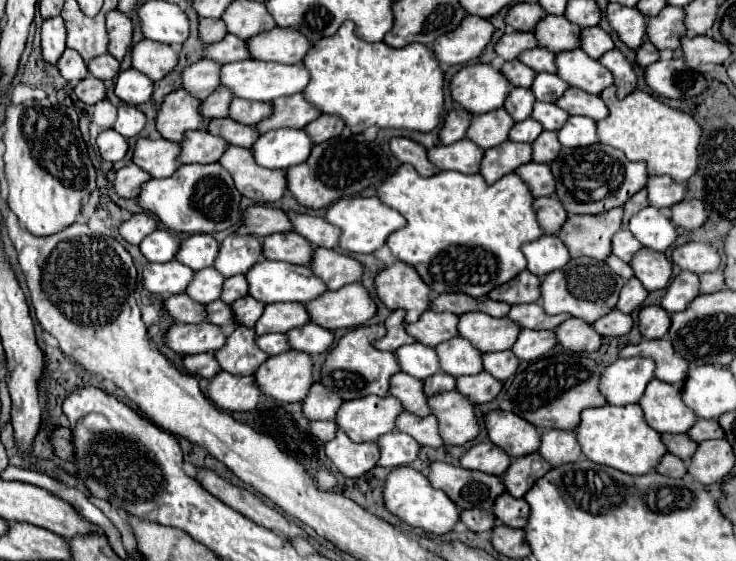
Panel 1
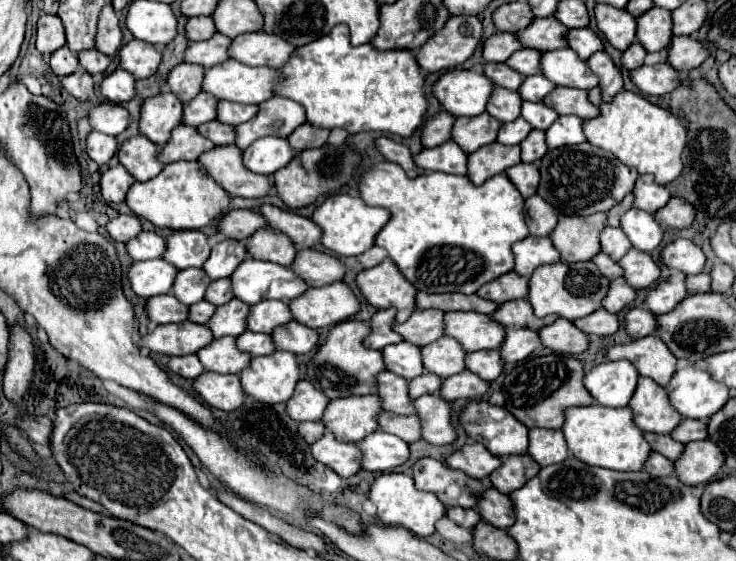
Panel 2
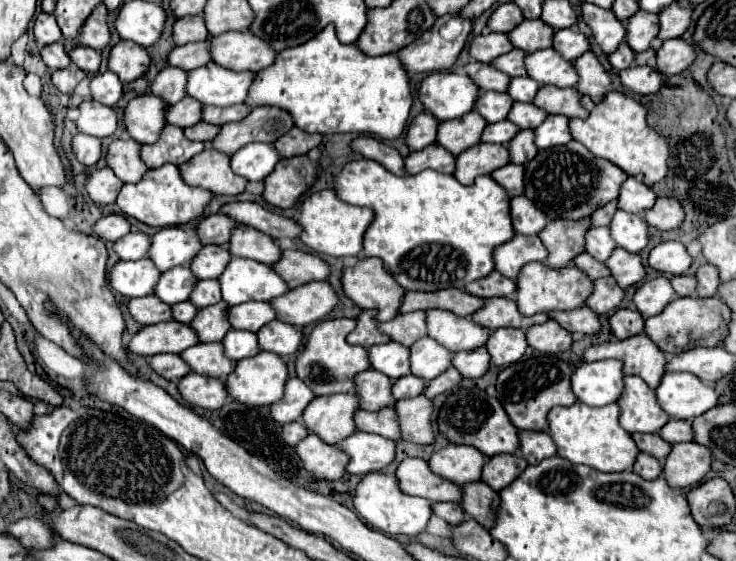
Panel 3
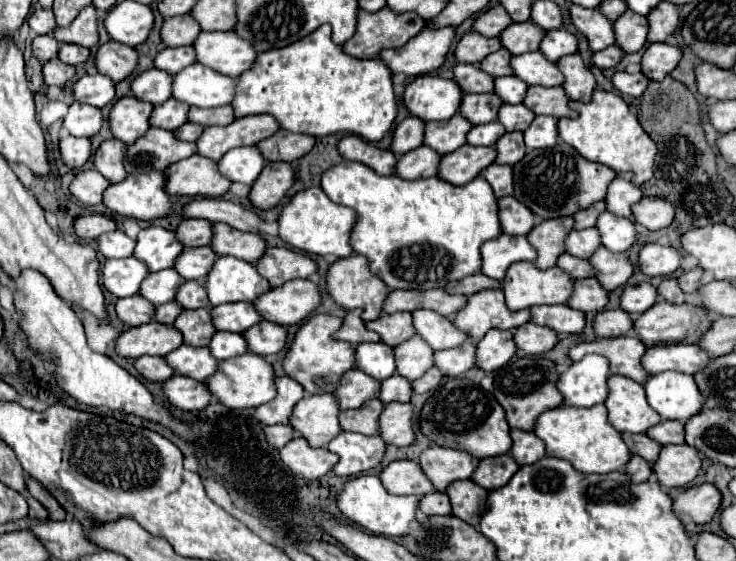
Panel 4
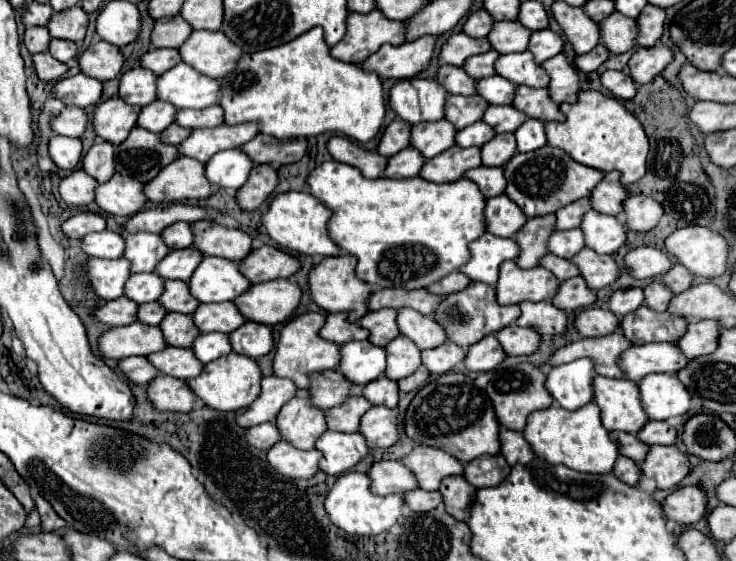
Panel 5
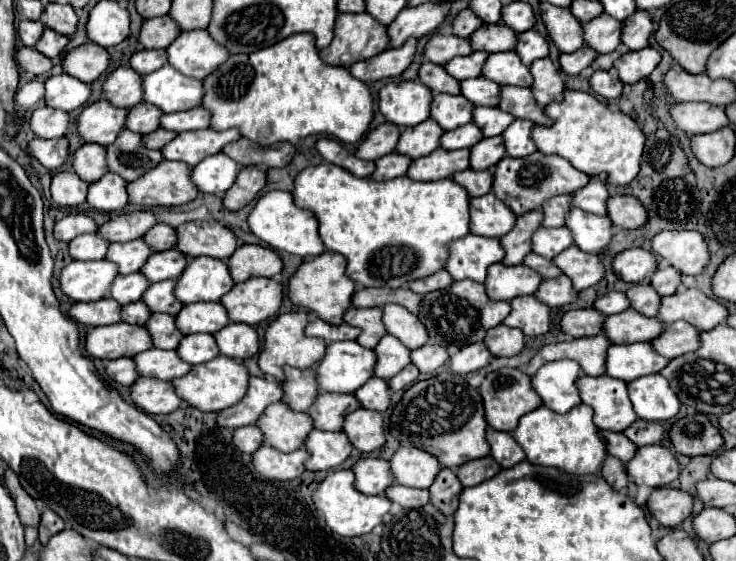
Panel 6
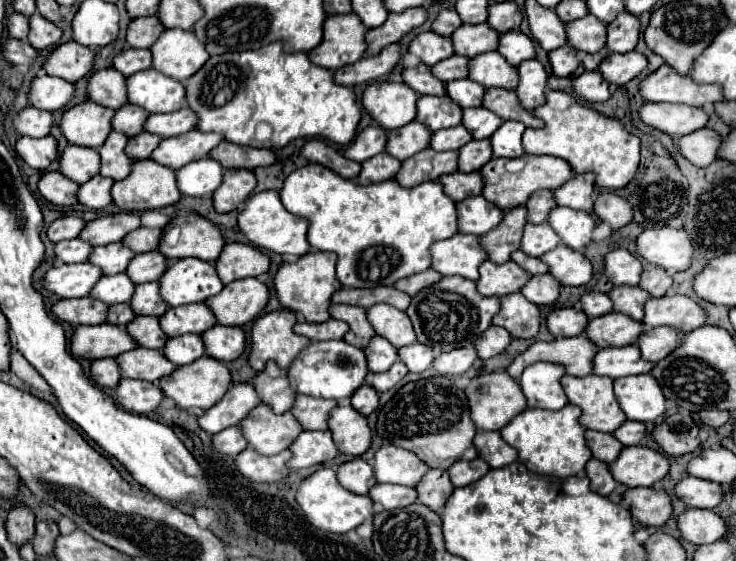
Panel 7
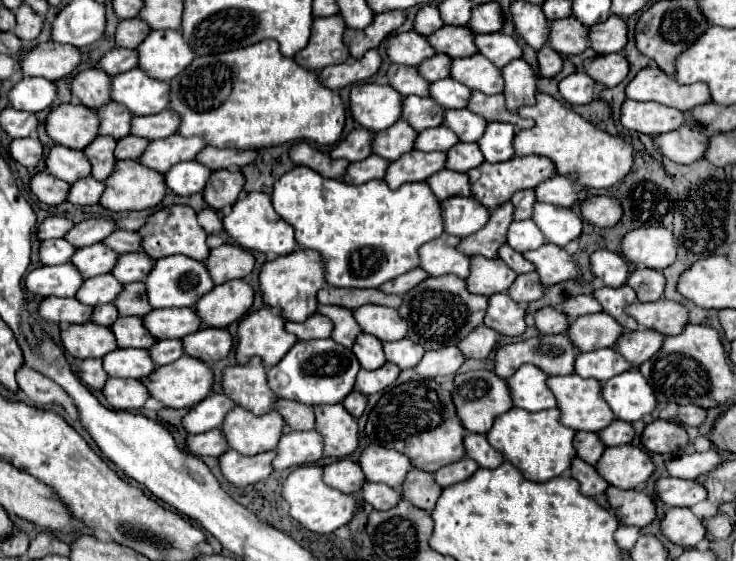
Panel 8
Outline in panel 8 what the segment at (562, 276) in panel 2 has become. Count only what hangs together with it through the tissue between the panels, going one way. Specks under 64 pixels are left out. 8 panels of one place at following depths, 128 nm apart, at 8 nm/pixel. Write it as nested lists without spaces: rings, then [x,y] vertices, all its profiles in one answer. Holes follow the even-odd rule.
[[[470,258],[470,274],[466,278],[466,290],[480,296],[492,296],[498,292],[506,292],[510,284],[516,280],[516,272],[512,272],[500,258]]]

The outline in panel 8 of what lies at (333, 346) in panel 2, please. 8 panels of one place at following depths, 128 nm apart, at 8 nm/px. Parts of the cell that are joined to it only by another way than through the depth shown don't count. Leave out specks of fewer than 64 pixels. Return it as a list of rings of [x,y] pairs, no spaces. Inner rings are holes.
[[[264,306],[246,314],[236,330],[236,360],[246,364],[252,356],[260,356],[264,368],[272,368],[296,342],[296,336],[284,330],[284,318],[278,308]]]

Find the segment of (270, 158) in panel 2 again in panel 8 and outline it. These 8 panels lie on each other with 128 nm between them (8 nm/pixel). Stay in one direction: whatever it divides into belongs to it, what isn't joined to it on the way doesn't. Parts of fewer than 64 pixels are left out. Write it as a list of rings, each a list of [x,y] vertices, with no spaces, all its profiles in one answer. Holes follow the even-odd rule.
[[[196,160],[180,162],[180,164],[174,164],[164,174],[164,184],[170,192],[174,192],[178,196],[190,196],[190,194],[204,190],[204,184],[210,174],[212,174],[212,170],[202,166]]]

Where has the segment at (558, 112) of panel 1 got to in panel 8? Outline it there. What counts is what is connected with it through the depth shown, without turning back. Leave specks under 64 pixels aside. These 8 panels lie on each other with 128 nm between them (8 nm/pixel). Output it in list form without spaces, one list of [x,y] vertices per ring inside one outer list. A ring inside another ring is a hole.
[[[446,110],[444,112],[444,122],[446,128],[456,132],[460,142],[476,142],[486,128],[486,122],[482,116],[474,116],[472,112],[464,110]]]

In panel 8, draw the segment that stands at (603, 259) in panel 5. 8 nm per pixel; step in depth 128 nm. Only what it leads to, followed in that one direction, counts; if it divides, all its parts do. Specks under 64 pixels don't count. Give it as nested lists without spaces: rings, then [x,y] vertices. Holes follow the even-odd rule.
[[[550,242],[542,244],[540,248],[528,250],[522,256],[536,266],[536,272],[544,286],[566,282],[566,280],[572,280],[578,276],[578,268],[576,268],[572,256],[568,256],[556,244],[550,244]]]

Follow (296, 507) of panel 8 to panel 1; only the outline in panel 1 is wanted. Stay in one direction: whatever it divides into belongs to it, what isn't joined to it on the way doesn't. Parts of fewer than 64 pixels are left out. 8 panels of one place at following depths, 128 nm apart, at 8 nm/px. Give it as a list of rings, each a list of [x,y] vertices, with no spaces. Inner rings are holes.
[[[408,466],[396,468],[388,474],[382,498],[384,498],[384,508],[390,514],[394,514],[412,528],[422,528],[428,534],[436,534],[436,536],[446,534],[460,520],[460,510],[456,508],[456,504],[448,496],[444,496],[444,492],[432,488],[422,472]]]

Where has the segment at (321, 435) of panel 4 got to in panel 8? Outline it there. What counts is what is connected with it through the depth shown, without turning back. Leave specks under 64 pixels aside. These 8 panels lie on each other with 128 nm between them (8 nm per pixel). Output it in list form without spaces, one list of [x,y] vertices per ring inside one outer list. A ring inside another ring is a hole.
[[[236,406],[226,414],[220,430],[230,450],[236,450],[244,456],[252,456],[266,450],[274,450],[284,428],[286,424],[280,420],[278,412],[254,416],[252,412],[246,412]]]

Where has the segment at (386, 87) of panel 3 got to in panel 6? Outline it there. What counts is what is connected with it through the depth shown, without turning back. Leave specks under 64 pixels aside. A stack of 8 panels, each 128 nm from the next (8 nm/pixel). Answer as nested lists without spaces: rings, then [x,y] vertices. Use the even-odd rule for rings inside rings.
[[[294,34],[282,42],[258,50],[254,54],[230,54],[230,58],[218,66],[210,76],[202,80],[204,96],[202,106],[212,114],[210,128],[228,130],[238,128],[240,136],[267,147],[274,142],[298,142],[310,134],[324,134],[338,138],[344,144],[356,144],[368,132],[374,116],[374,102],[370,88],[348,74],[342,66],[328,66],[320,60],[318,48],[312,36]]]

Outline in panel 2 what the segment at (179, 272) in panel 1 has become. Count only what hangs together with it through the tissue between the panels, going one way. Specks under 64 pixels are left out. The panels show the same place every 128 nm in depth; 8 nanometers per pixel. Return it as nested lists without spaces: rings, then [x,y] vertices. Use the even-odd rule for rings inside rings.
[[[162,258],[134,262],[128,268],[128,280],[138,296],[150,298],[158,294],[168,294],[172,290],[172,280],[176,278],[176,270],[178,268],[172,268],[172,264],[168,264]]]

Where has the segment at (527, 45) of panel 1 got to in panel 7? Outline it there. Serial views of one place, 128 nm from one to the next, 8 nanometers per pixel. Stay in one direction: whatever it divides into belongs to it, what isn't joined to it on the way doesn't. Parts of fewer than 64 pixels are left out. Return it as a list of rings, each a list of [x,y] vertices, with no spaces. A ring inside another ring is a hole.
[[[420,32],[408,44],[408,52],[416,54],[426,66],[434,66],[436,62],[454,54],[450,38],[444,38],[434,32]]]

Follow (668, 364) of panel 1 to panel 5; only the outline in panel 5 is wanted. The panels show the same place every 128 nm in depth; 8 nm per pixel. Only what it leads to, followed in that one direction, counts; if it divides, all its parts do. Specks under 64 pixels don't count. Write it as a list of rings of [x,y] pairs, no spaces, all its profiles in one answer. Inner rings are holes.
[[[616,330],[604,338],[582,338],[582,340],[576,340],[572,344],[558,348],[548,358],[544,368],[572,362],[578,358],[590,358],[594,362],[596,374],[608,376],[608,378],[622,378],[622,372],[616,364],[616,358],[626,348],[630,348],[630,342],[624,338],[624,334],[620,330]]]

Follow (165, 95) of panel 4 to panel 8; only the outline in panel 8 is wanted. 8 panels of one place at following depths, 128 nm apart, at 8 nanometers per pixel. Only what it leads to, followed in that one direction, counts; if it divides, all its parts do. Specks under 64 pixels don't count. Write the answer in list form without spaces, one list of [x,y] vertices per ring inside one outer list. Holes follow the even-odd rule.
[[[98,68],[82,70],[72,78],[70,90],[72,96],[78,98],[80,104],[86,108],[100,108],[100,104],[108,104],[108,84],[112,78],[106,72],[100,72]]]

